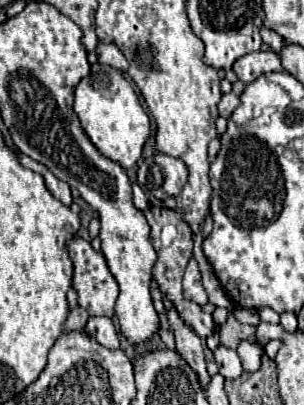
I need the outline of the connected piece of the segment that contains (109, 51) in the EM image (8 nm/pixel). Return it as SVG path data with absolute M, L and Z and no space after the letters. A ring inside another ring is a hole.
M99 43L95 53L97 53L97 61L101 65L109 65L109 67L115 67L119 71L127 71L127 61L125 61L123 53L113 43L109 43L109 45Z

